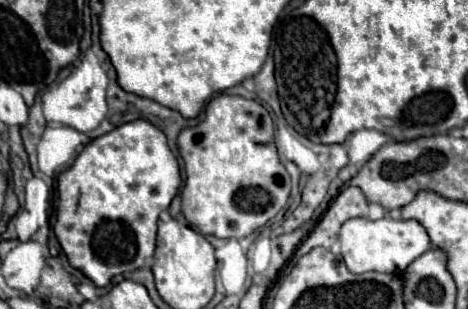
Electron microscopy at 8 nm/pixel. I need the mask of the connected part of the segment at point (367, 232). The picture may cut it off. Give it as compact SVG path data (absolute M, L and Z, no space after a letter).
M350 219L342 225L340 231L342 243L342 257L346 267L352 273L366 273L370 269L388 271L388 273L402 273L414 259L430 249L430 237L426 229L412 219Z

